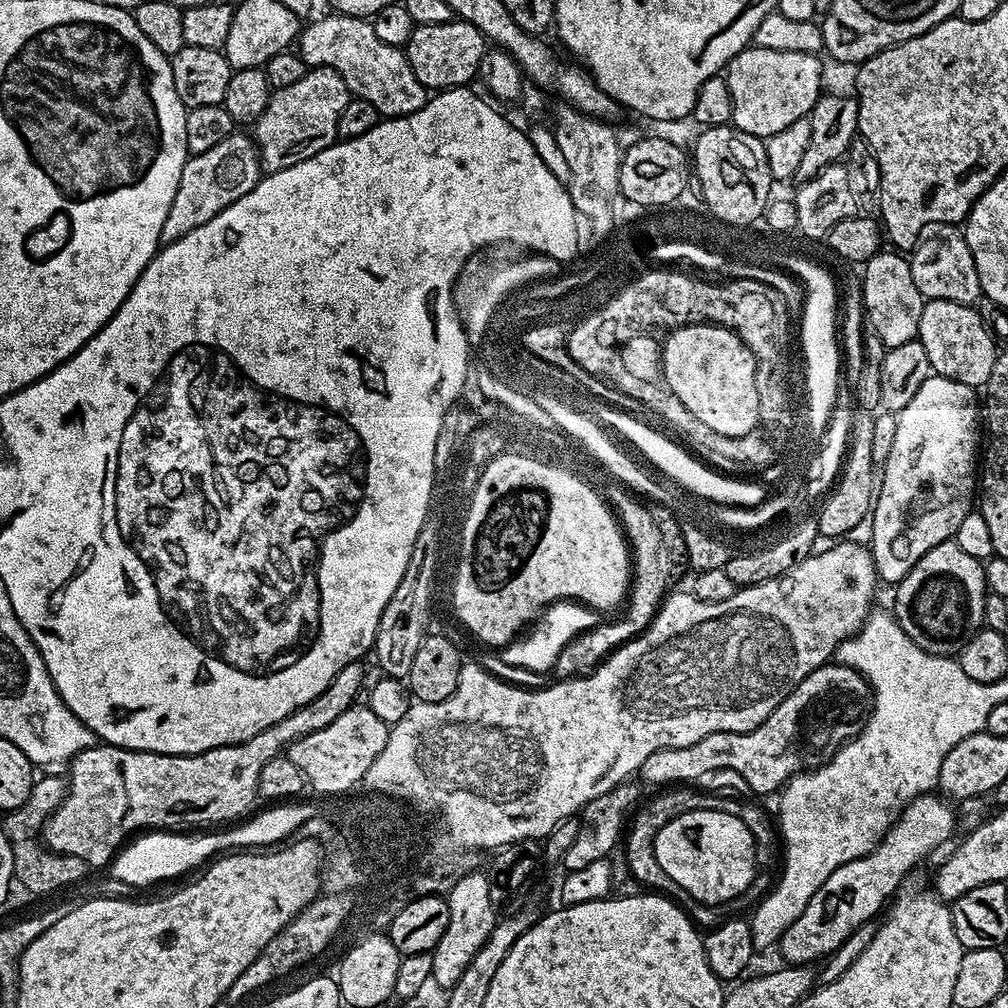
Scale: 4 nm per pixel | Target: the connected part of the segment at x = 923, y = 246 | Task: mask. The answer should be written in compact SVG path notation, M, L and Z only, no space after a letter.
M931 224L924 228L910 253L910 274L914 274L914 286L924 295L925 301L945 300L969 306L981 299L980 279L974 266L974 254L966 246L964 233L955 224Z

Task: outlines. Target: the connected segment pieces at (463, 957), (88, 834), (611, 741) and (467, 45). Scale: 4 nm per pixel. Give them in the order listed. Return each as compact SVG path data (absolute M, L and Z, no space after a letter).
M468 872L450 888L446 892L450 906L450 922L446 926L446 934L442 934L438 946L431 951L434 962L431 983L437 984L443 990L453 988L458 978L462 977L471 959L486 942L498 921L498 913L496 914L496 908L492 905L492 884L482 873Z
M357 662L342 666L342 670L338 670L338 674L332 679L332 684L322 690L318 698L294 710L294 714L282 718L282 722L274 722L274 726L254 734L254 738L243 740L241 744L227 744L221 748L200 752L196 756L135 752L129 748L115 748L114 745L103 742L82 750L72 760L66 773L68 793L62 806L54 810L54 814L42 829L43 843L53 852L82 858L84 864L96 869L103 864L104 867L111 865L112 858L121 845L141 830L180 830L185 827L183 824L224 826L247 817L256 808L254 806L256 800L258 801L262 768L275 756L281 755L289 744L306 734L314 734L314 730L322 730L322 726L330 726L330 722L338 718L338 714L355 705L360 688L366 684L362 665L363 663Z
M836 542L825 552L817 551L806 557L798 566L780 578L770 578L758 586L750 586L733 591L730 598L722 602L702 602L691 591L676 590L660 605L651 624L630 640L625 640L619 648L608 653L606 659L595 670L589 671L585 680L568 680L565 684L552 684L541 692L527 692L512 684L503 684L496 676L491 676L476 664L465 663L460 670L458 686L450 698L437 704L413 703L406 710L405 717L388 729L386 746L374 766L366 770L362 781L369 793L384 793L407 802L413 809L433 812L444 823L444 832L460 848L500 848L503 844L515 845L520 836L535 836L548 831L561 817L579 813L594 798L609 792L611 788L625 783L628 776L639 773L640 768L654 754L663 748L681 748L694 742L702 742L710 734L719 732L752 732L774 711L814 670L829 663L835 657L836 647L849 636L856 635L873 611L872 599L876 596L878 577L871 547L860 542Z
M453 18L441 24L417 24L406 45L406 55L414 78L429 90L462 88L471 85L485 60L486 41L472 24Z

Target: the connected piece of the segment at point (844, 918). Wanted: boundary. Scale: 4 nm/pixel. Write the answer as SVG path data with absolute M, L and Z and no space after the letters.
M925 794L909 800L897 815L896 823L869 856L838 866L838 870L822 882L814 898L810 898L806 910L802 910L802 914L780 936L778 951L785 965L812 966L817 963L815 960L823 961L839 950L842 942L846 942L858 926L875 921L881 915L885 905L897 895L901 887L899 884L907 878L908 871L951 838L956 828L953 805L939 795L932 795Z

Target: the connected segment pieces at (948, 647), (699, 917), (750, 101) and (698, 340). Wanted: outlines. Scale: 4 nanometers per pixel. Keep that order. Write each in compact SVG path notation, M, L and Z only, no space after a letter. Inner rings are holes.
M955 539L934 546L895 585L894 615L902 630L922 650L935 656L959 653L964 641L986 624L988 587L984 584L984 565L962 551Z
M672 786L667 790L660 790L656 797L649 804L641 803L638 811L631 817L630 827L626 832L626 844L628 840L628 868L632 871L632 876L640 884L645 884L645 889L655 889L657 893L663 894L669 898L678 897L678 903L681 908L685 909L693 921L701 929L711 930L717 924L724 923L726 916L720 910L707 904L698 904L693 896L681 892L679 886L673 880L660 878L656 884L656 876L658 877L658 869L656 867L656 855L654 854L654 840L656 832L662 830L662 826L666 826L669 818L678 814L686 814L695 808L713 808L714 810L722 810L723 812L734 812L738 818L742 818L742 822L746 822L746 826L752 831L752 837L756 839L757 845L761 849L768 848L772 843L777 843L778 836L768 825L768 820L764 817L764 812L756 804L747 804L744 800L735 800L732 796L707 796L704 792L687 792L689 789L684 786ZM776 835L776 836L775 836ZM656 884L656 888L654 887ZM704 927L704 928L703 928Z
M749 46L728 63L726 79L734 102L732 124L746 134L767 138L778 134L790 122L807 116L822 95L820 83L824 68L819 55L811 56L790 50L762 50Z
M688 324L684 328L675 328L669 332L662 344L664 377L678 394L678 402L694 414L710 431L720 436L740 436L750 434L759 422L758 391L755 386L755 358L750 349L731 332L729 328L720 328L716 324Z

